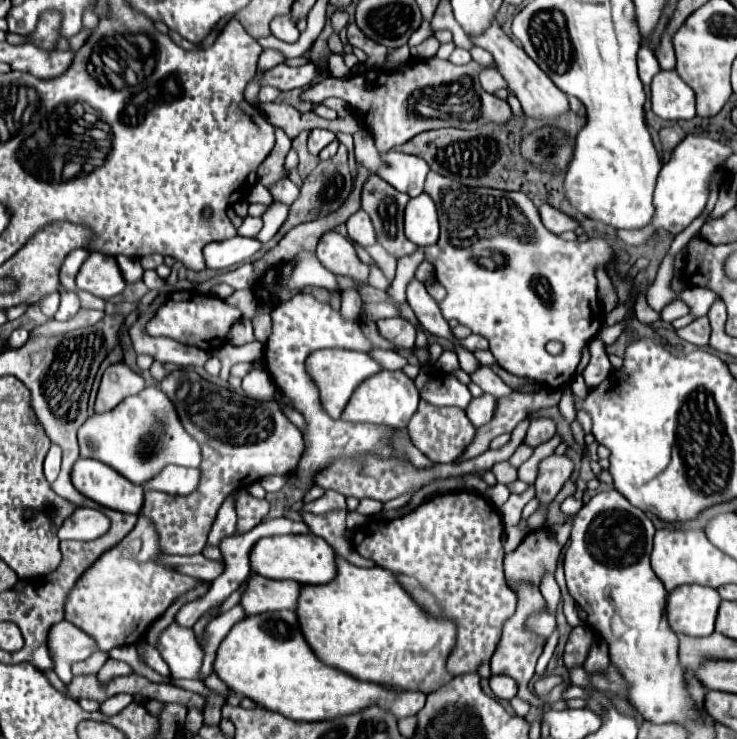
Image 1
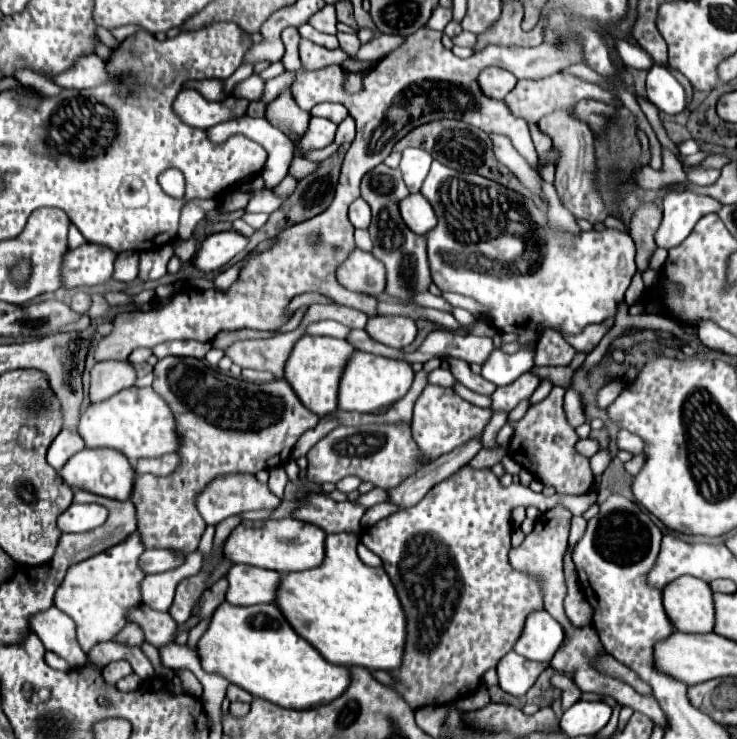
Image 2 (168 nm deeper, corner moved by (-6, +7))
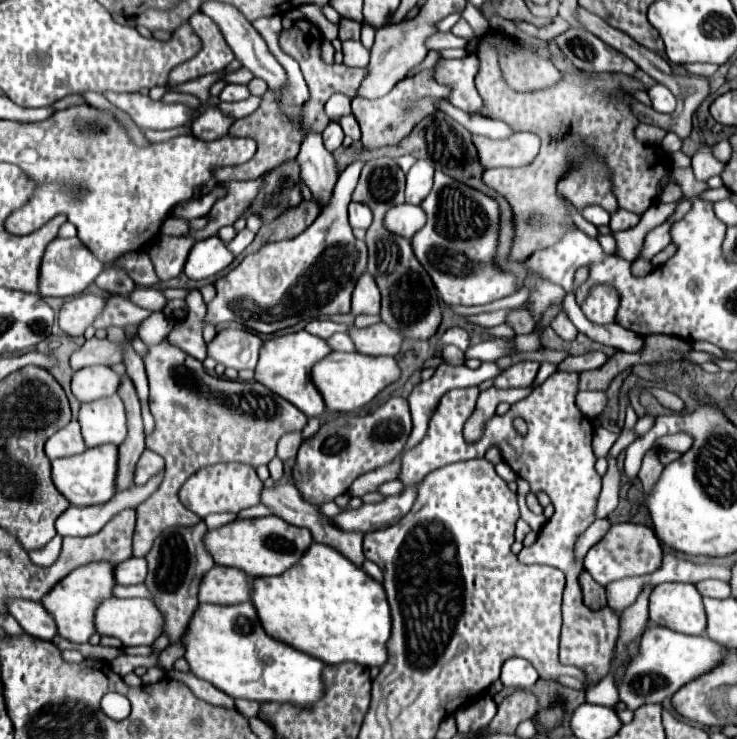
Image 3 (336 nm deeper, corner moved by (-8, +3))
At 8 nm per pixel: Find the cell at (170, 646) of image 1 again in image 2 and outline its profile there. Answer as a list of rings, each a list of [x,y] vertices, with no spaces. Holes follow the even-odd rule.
[[[141,604],[139,608],[135,608],[135,612],[129,616],[129,620],[143,628],[145,640],[149,644],[153,644],[155,648],[163,648],[163,646],[175,642],[179,624],[169,614],[155,612],[149,606]]]

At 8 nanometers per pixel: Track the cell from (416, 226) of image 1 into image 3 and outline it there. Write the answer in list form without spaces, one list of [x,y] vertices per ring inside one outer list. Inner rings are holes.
[[[411,204],[393,206],[387,210],[383,218],[385,230],[403,238],[411,238],[417,230],[423,228],[423,224],[425,224],[425,212],[421,210],[421,206],[411,206]]]

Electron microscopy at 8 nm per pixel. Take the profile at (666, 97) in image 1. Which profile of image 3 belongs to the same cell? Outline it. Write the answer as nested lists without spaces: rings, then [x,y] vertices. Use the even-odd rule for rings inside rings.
[[[655,84],[653,88],[649,88],[649,98],[651,98],[651,104],[653,104],[653,108],[657,112],[671,114],[675,110],[677,100],[675,100],[673,92],[667,86],[663,86],[663,84]]]

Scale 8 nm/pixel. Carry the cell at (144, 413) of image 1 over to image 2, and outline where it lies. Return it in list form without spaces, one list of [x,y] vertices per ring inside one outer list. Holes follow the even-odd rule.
[[[127,388],[105,402],[91,404],[79,422],[79,434],[87,448],[113,448],[127,456],[131,464],[141,458],[161,458],[169,452],[179,452],[181,440],[175,416],[169,404],[151,388]]]

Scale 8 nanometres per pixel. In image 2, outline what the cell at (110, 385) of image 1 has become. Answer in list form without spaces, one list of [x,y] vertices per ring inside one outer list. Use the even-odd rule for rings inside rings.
[[[97,362],[91,370],[91,402],[103,402],[117,392],[135,386],[137,370],[129,362]]]

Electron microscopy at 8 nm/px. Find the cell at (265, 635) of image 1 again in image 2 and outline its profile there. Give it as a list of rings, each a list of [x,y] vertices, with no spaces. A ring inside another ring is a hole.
[[[221,604],[199,640],[199,652],[203,652],[203,668],[207,672],[219,672],[253,696],[293,710],[329,704],[345,694],[351,684],[349,668],[327,662],[293,630],[277,604]]]

